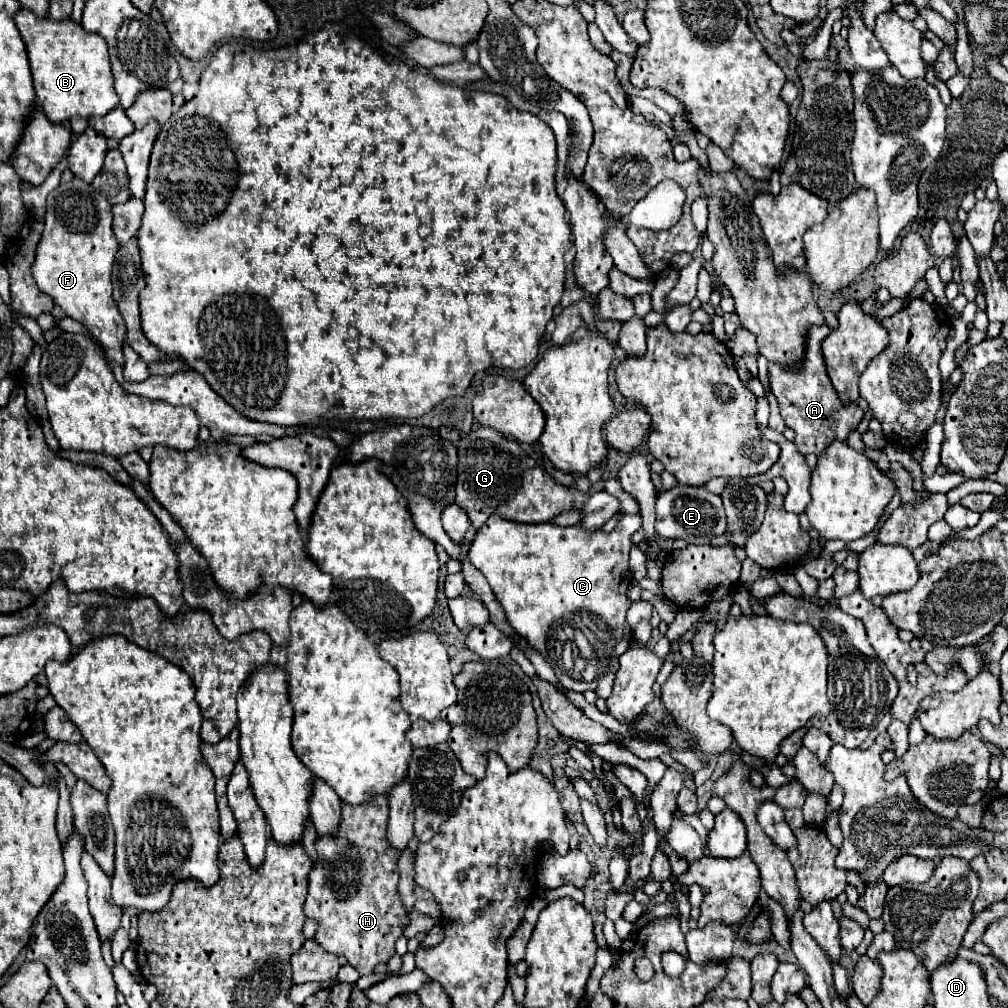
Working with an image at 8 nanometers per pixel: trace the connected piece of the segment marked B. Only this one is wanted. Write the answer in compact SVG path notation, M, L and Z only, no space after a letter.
M21 8L15 14L15 24L27 46L29 66L33 74L33 86L37 92L37 106L53 124L69 122L75 116L85 120L93 116L105 116L119 104L119 96L113 88L113 74L109 66L107 44L99 34L83 30L69 20L39 20L31 10Z

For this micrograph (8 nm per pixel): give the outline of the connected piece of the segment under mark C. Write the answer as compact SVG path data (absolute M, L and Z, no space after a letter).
M635 514L635 516L621 516L617 520L617 526L611 534L605 534L605 532L593 532L593 534L573 534L573 526L555 526L551 522L543 522L543 524L515 524L511 520L505 520L505 518L499 518L499 516L491 516L485 526L477 532L471 548L469 548L469 560L471 564L487 578L495 598L499 600L505 616L507 616L507 622L509 626L521 636L525 638L535 650L539 650L543 654L543 658L551 664L551 668L555 670L555 676L557 680L567 688L567 690L573 690L573 692L585 692L585 690L593 690L597 696L601 698L607 698L611 696L611 688L613 688L613 680L615 680L615 674L619 670L619 656L631 646L631 634L629 630L625 628L627 622L625 622L625 614L631 606L629 598L627 598L627 588L629 588L629 582L631 582L631 576L629 576L629 550L631 550L631 534L637 532L641 528L641 518Z

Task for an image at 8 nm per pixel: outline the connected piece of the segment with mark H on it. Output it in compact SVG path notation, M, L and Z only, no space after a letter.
M379 796L367 804L351 806L343 802L343 818L337 838L317 838L315 848L319 860L309 874L309 894L305 900L307 918L317 922L315 940L323 950L335 956L347 958L347 962L359 974L371 974L379 962L387 962L395 954L395 942L403 936L409 924L409 916L403 910L397 894L399 882L399 850L391 848L387 842L387 796Z

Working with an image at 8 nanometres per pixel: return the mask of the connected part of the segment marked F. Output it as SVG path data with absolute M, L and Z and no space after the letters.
M73 178L73 182L55 188L47 198L45 230L37 246L33 278L41 292L49 294L69 318L81 322L99 340L107 358L123 366L121 348L127 328L111 296L111 268L119 248L111 220L111 204L91 184Z

